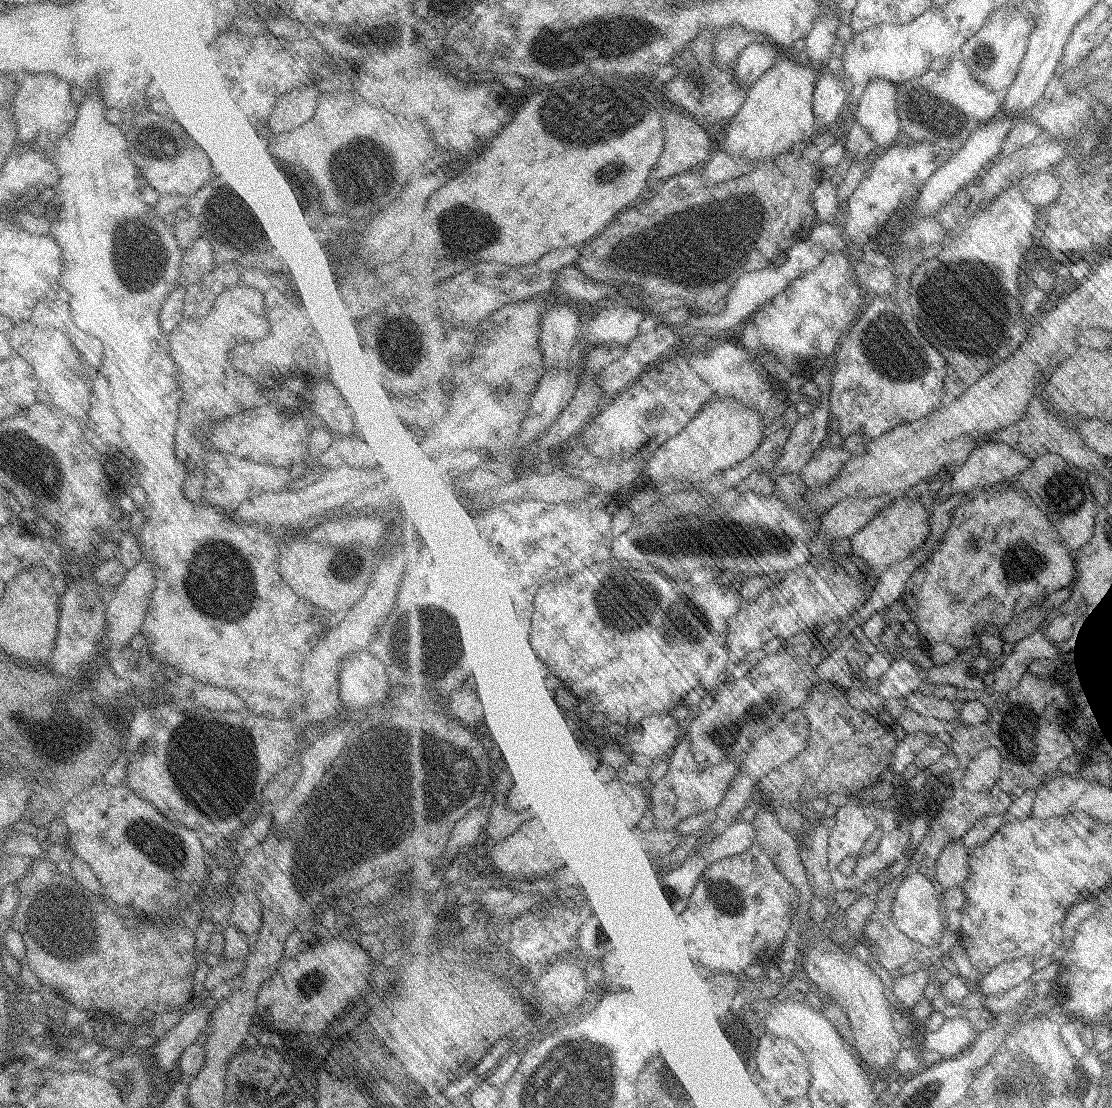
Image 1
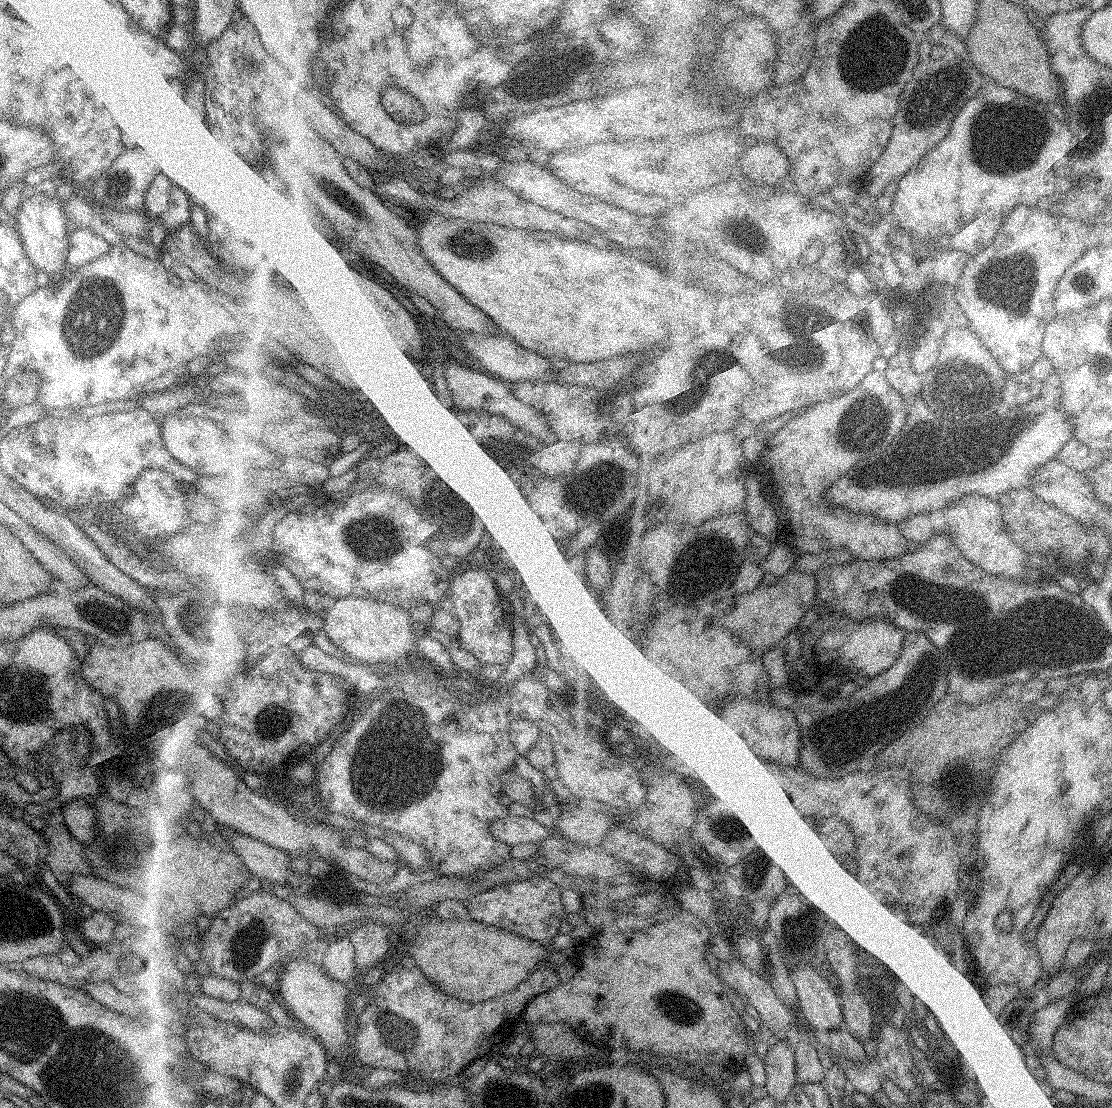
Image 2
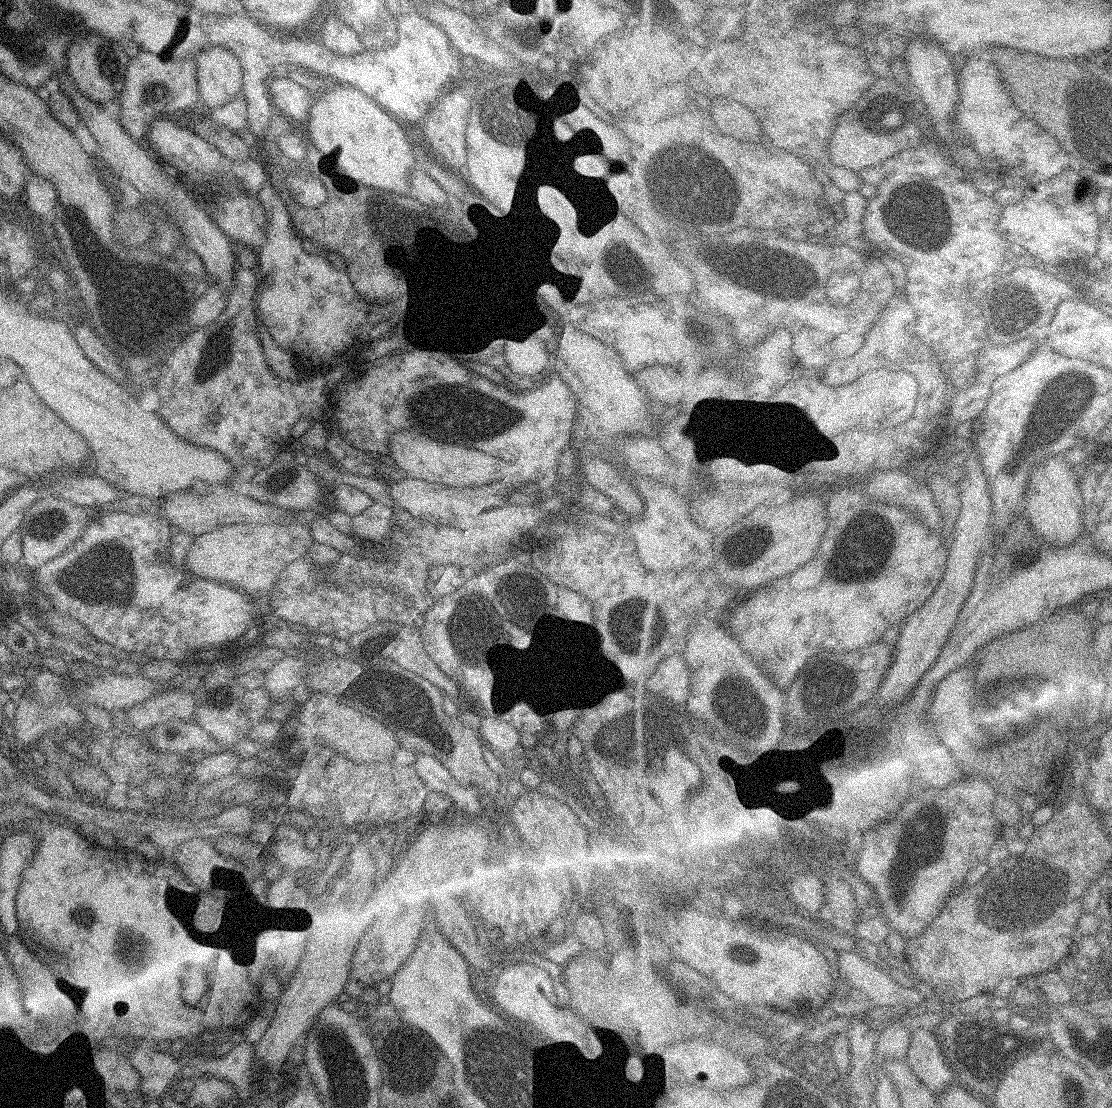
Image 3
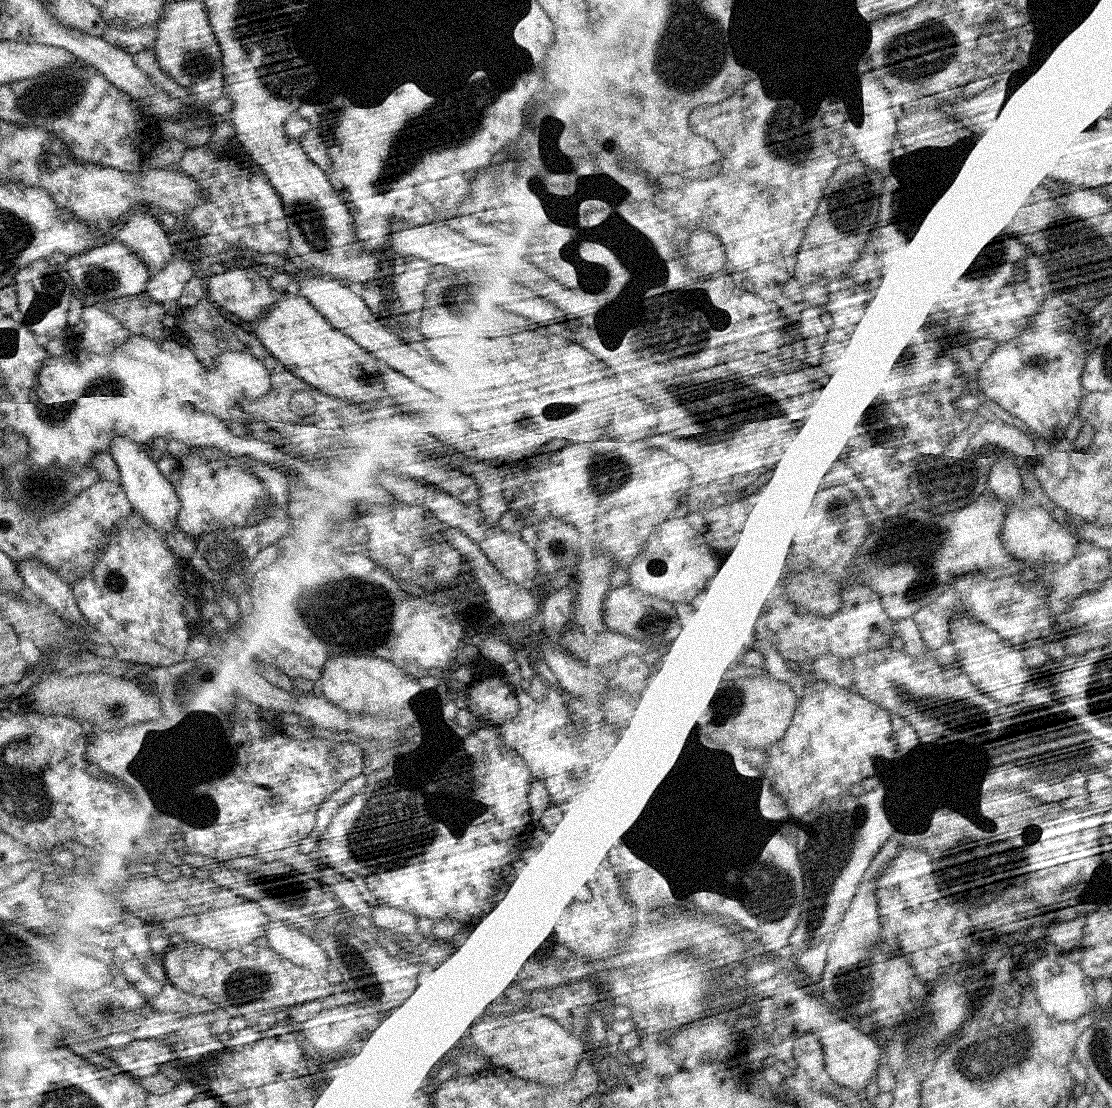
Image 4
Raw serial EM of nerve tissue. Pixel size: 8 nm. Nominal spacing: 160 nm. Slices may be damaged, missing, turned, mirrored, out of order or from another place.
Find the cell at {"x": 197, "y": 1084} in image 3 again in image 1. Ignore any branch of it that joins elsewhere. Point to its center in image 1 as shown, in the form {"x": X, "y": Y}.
{"x": 909, "y": 990}

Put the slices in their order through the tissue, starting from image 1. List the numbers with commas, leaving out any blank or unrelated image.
1, 3, 4, 2

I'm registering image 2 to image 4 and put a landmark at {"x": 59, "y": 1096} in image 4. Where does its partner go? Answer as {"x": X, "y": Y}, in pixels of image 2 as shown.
{"x": 83, "y": 1045}

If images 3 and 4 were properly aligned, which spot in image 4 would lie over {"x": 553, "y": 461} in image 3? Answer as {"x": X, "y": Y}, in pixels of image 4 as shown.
{"x": 471, "y": 616}

